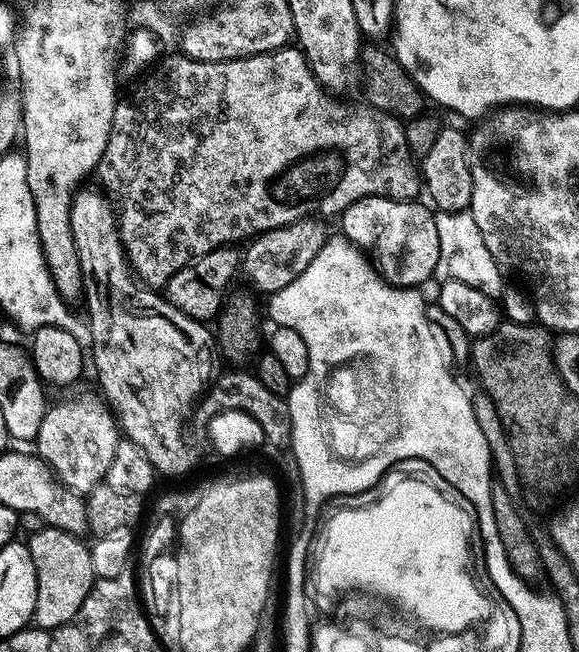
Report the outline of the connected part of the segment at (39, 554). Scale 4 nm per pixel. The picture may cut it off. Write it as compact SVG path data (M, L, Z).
M51 526L27 537L30 558L34 558L34 574L38 574L38 598L32 615L35 627L51 630L68 624L96 583L98 578L90 562L91 547L80 540L83 539L79 535Z

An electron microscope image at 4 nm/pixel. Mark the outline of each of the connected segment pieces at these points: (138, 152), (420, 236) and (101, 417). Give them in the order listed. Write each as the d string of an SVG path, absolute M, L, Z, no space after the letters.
M285 46L273 53L250 55L240 60L224 60L222 63L202 62L181 52L174 52L162 60L163 58L155 65L156 70L143 82L142 87L134 89L128 100L121 99L117 103L106 150L95 170L95 175L100 176L99 187L111 197L118 209L120 241L129 265L140 283L153 290L167 289L170 278L174 278L178 270L202 254L210 254L210 250L232 246L240 242L236 240L247 241L262 232L281 228L286 214L284 208L276 208L276 204L268 200L268 192L264 188L264 184L268 184L268 176L272 176L272 172L280 172L288 160L296 160L296 156L312 152L312 148L328 148L328 144L340 144L341 103L330 98L329 93L320 85L299 47Z
M386 197L361 198L349 203L338 220L343 239L367 254L384 283L394 288L420 288L436 276L440 257L438 226L433 209L420 203Z
M60 404L45 411L42 426L38 426L34 452L68 492L87 494L105 479L117 441L118 424L113 417L111 420L106 413L84 404Z

